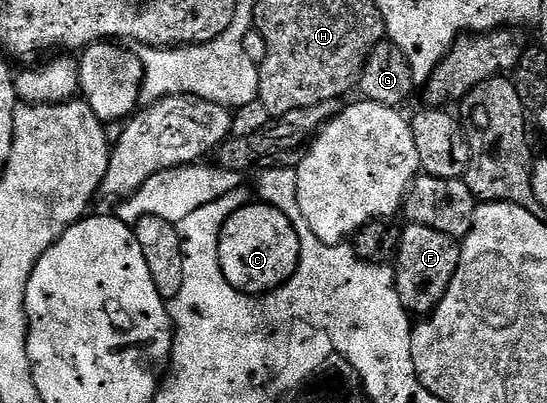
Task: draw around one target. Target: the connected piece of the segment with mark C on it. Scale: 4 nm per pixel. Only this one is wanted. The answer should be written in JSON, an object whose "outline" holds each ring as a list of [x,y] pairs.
{"outline":[[[251,203],[236,211],[223,224],[218,258],[224,279],[228,279],[232,287],[242,293],[261,295],[283,285],[296,271],[300,239],[284,211],[265,203]]]}

